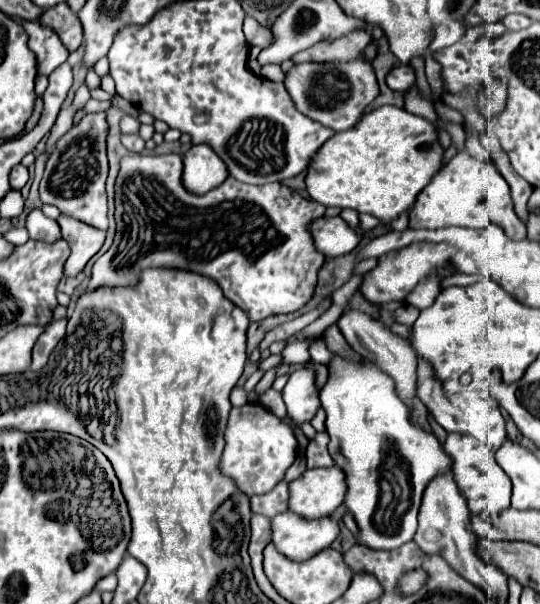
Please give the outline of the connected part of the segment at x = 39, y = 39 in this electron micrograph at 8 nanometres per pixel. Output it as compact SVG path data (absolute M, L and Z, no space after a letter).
M22 21L22 25L30 37L28 45L38 61L38 73L50 75L68 59L68 51L64 51L60 37L54 31L48 31L48 27L40 27L36 21Z

